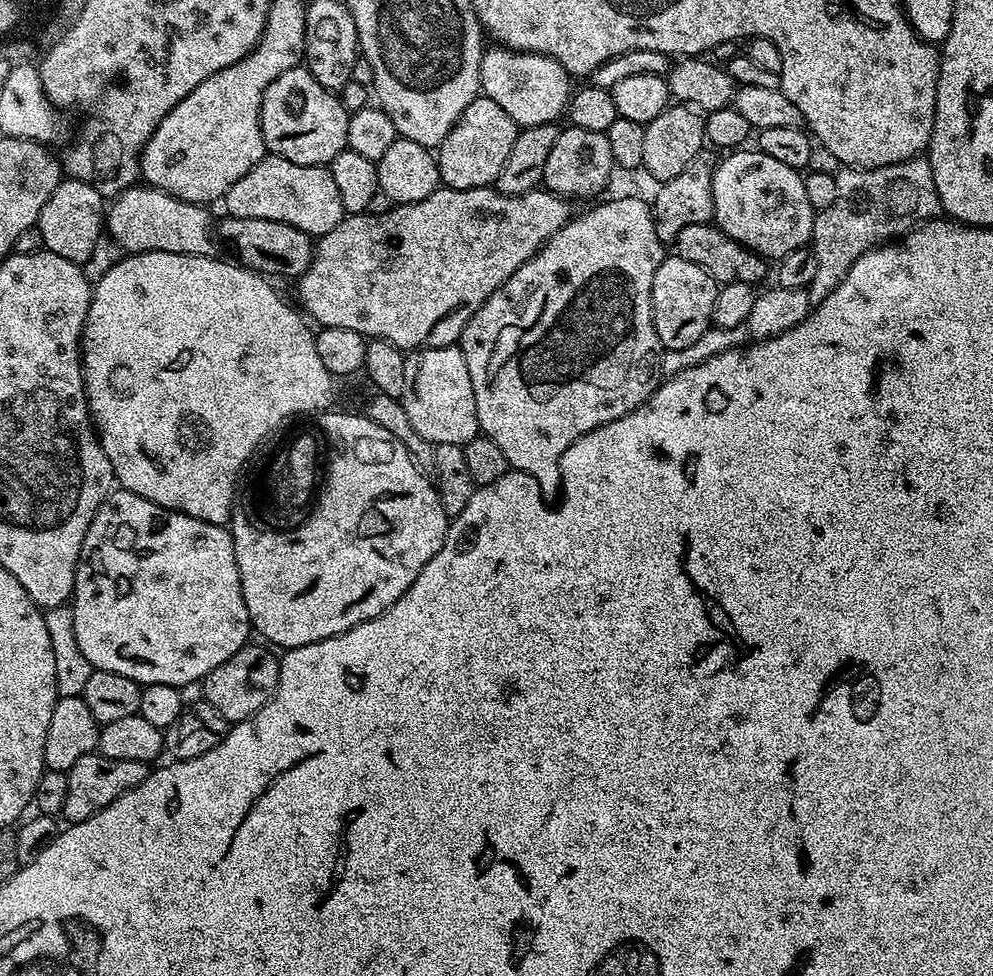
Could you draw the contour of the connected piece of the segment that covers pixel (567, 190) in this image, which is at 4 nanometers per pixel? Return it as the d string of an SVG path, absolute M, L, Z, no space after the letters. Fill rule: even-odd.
M571 126L560 128L558 138L554 138L554 147L546 157L546 170L542 181L547 191L563 196L569 202L584 200L587 196L599 197L608 184L616 168L614 154L610 154L610 138L607 132L582 130Z

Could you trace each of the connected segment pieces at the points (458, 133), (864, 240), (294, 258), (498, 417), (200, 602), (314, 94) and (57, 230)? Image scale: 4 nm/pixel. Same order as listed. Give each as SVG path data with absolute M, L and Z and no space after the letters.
M483 94L477 96L470 106L466 106L435 153L441 185L454 190L474 190L495 185L498 174L502 174L502 166L506 166L506 158L510 158L510 150L514 150L517 131L510 114L506 114L498 102Z
M923 155L881 168L841 167L835 175L838 198L826 210L816 213L810 247L818 258L818 274L808 289L809 305L821 304L831 294L850 266L862 254L881 244L903 238L926 220L941 215L930 162Z
M225 215L224 221L219 221L218 236L221 241L232 247L232 252L237 261L243 267L252 269L253 272L259 272L265 277L272 276L292 276L299 278L310 266L312 254L314 251L314 240L305 234L302 230L298 230L294 226L290 226L286 222L270 222L270 218L238 218L237 216Z
M620 196L620 197L618 197L618 198L617 198L617 200L604 200L604 201L603 201L603 200L604 200L604 199L601 199L601 200L600 200L600 201L599 201L599 202L596 202L596 203L600 203L600 202L601 202L601 204L596 204L596 205L594 205L594 206L593 206L593 208L592 208L592 209L590 209L590 210L589 210L589 212L584 212L584 213L582 213L582 214L581 214L581 216L580 216L580 213L579 213L579 214L576 214L576 215L573 215L573 217L572 217L572 219L571 219L571 220L569 220L569 221L568 221L568 223L567 223L567 224L565 224L565 225L564 225L564 228L563 228L563 229L562 229L562 230L558 230L558 231L557 231L557 232L556 232L556 233L554 233L554 235L552 235L552 237L551 237L551 238L550 238L550 239L548 239L548 240L547 240L547 242L545 242L545 243L544 243L544 245L542 245L542 247L540 247L540 249L539 249L539 250L538 250L538 251L536 251L536 252L535 252L535 254L534 254L534 255L532 255L532 256L531 256L531 258L530 258L530 259L528 259L528 260L527 260L527 262L525 262L525 264L523 264L523 265L522 265L522 266L518 266L518 270L514 270L514 274L510 274L510 278L506 278L506 282L505 282L505 283L504 283L504 285L502 285L502 286L501 286L501 287L500 287L500 288L499 288L499 289L498 289L498 290L494 290L494 294L490 294L490 298L486 298L486 302L485 302L485 303L484 303L484 304L483 304L483 305L482 305L482 306L481 306L481 308L479 308L479 309L478 309L478 310L477 310L477 311L476 311L476 312L475 312L475 313L474 313L474 315L472 315L472 317L471 317L471 318L470 318L470 322L466 322L466 326L465 326L465 327L464 327L464 328L462 328L462 329L459 329L459 332L458 332L458 335L460 335L460 340L458 340L458 346L459 346L459 348L460 348L460 349L461 349L461 350L462 350L462 354L463 354L463 355L464 355L464 357L465 357L465 358L466 358L466 370L470 370L470 386L474 386L474 406L475 406L475 407L476 407L476 409L477 409L477 410L478 410L478 422L479 422L479 423L480 423L480 432L481 432L481 433L483 433L483 435L485 435L485 436L488 436L488 437L489 437L489 438L491 438L491 440L493 440L493 442L494 442L494 443L496 443L496 445L498 445L498 447L499 447L499 448L500 448L500 449L501 449L501 450L502 450L502 454L506 454L506 458L507 458L507 459L508 459L508 466L509 466L509 469L512 469L512 470L515 470L515 471L518 471L518 472L525 472L525 473L526 473L526 474L530 474L530 478L534 478L534 479L535 479L535 480L536 480L536 481L537 481L537 482L538 482L538 486L539 486L539 487L540 487L540 492L541 492L541 493L542 493L542 494L543 494L543 496L544 496L544 499L545 499L545 501L548 501L548 502L552 502L552 501L555 501L555 500L552 500L552 499L554 499L554 498L555 498L555 496L556 496L556 499L557 499L557 497L559 497L559 496L560 496L560 495L561 495L561 492L562 492L562 485L561 485L561 483L560 483L560 459L561 459L561 458L562 458L562 454L566 454L566 450L567 450L567 449L568 449L568 448L569 448L569 446L571 446L571 445L572 445L572 444L573 444L573 442L575 442L575 440L577 440L577 439L578 439L578 438L582 438L582 434L590 434L590 430L594 430L594 429L595 429L595 428L597 428L597 427L598 427L598 426L602 426L602 425L603 425L603 424L609 424L609 423L610 423L610 422L614 422L614 421L615 421L615 420L617 420L617 419L618 419L618 418L622 418L622 417L623 417L623 416L625 416L625 415L626 415L626 414L630 414L630 413L631 413L631 412L633 412L633 411L634 411L634 409L635 409L635 408L636 408L636 407L637 407L637 406L639 406L639 405L640 405L640 404L641 404L641 403L642 403L642 402L646 402L646 401L647 401L647 400L648 400L648 399L650 399L650 398L651 398L651 396L652 396L652 391L653 391L653 390L654 390L654 389L655 389L655 388L656 388L656 387L657 387L657 386L659 386L659 384L661 384L661 383L662 383L662 377L663 377L663 376L664 376L664 375L665 375L665 373L664 373L664 370L663 370L663 356L664 356L664 353L665 353L665 351L666 351L666 349L665 349L665 347L664 347L664 343L662 343L662 341L660 341L660 339L659 339L659 338L658 338L658 330L654 330L654 318L653 318L653 317L652 317L652 287L653 287L653 286L654 286L654 270L658 270L658 266L659 266L659 265L660 265L660 263L662 263L662 261L663 261L663 260L664 260L664 258L665 258L665 255L666 255L666 249L664 249L664 248L665 248L665 245L664 245L664 244L663 244L663 243L662 243L662 242L661 242L661 240L660 240L660 239L659 239L659 238L658 238L658 234L657 234L657 233L656 233L656 231L655 231L655 230L654 230L654 218L653 218L653 217L652 217L652 209L651 209L651 207L650 207L650 204L649 204L649 201L648 201L648 200L647 200L647 199L645 199L645 200L639 200L639 198L638 198L638 197L636 197L636 196Z
M114 490L98 506L98 514L94 514L94 522L90 522L90 530L86 530L86 538L82 542L80 561L76 567L76 581L70 607L74 614L74 638L78 638L78 646L82 654L91 662L93 669L110 670L114 674L126 674L126 678L145 684L175 684L185 686L203 681L214 666L222 666L226 658L238 654L238 650L249 643L248 632L253 631L252 619L246 610L246 598L242 594L242 582L238 562L234 554L234 542L231 531L225 525L214 522L202 522L202 518L190 518L190 514L175 512L169 508L158 506L146 498L133 492Z
M307 67L286 70L270 86L266 86L260 107L260 129L264 135L264 147L271 155L281 156L302 166L331 165L332 160L348 148L348 118L350 113L344 108L339 95L333 89L323 88Z
M61 179L54 194L46 198L46 206L42 206L42 214L36 219L36 227L42 234L42 242L47 251L58 254L58 258L66 258L81 266L96 252L100 244L100 232L106 228L106 198L96 185L85 180Z

